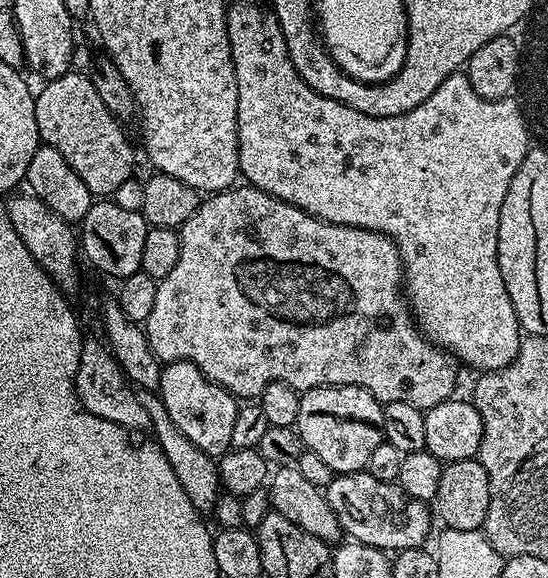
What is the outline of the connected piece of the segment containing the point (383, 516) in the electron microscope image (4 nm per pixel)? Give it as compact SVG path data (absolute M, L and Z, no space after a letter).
M368 472L339 473L324 492L347 538L383 551L420 549L427 544L432 509L425 501L412 501L397 483L381 481Z

